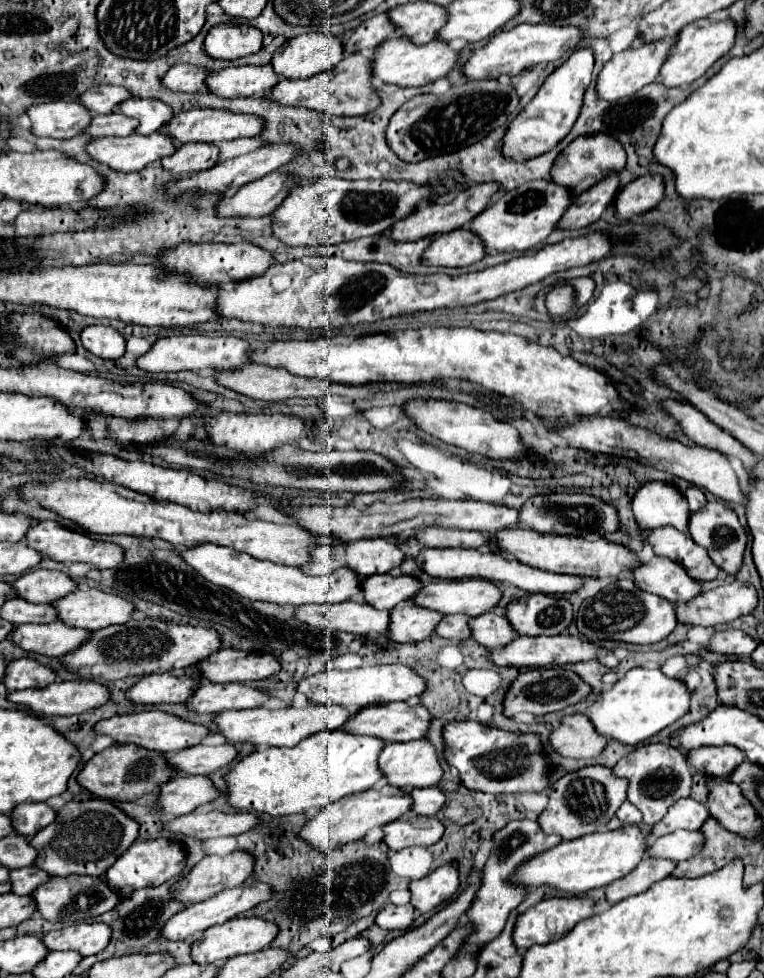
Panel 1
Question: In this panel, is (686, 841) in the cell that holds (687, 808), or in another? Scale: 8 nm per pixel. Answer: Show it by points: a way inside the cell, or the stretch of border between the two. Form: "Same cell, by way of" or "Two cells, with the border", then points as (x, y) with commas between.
Two cells, with the border (650, 842), (655, 841), (657, 838), (660, 838), (661, 836), (672, 834), (673, 832), (675, 832), (675, 830), (685, 829), (695, 831), (701, 829)

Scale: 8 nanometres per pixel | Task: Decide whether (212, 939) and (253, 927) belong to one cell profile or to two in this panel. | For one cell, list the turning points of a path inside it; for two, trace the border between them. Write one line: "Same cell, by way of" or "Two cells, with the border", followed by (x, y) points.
Same cell, by way of (238, 931)

